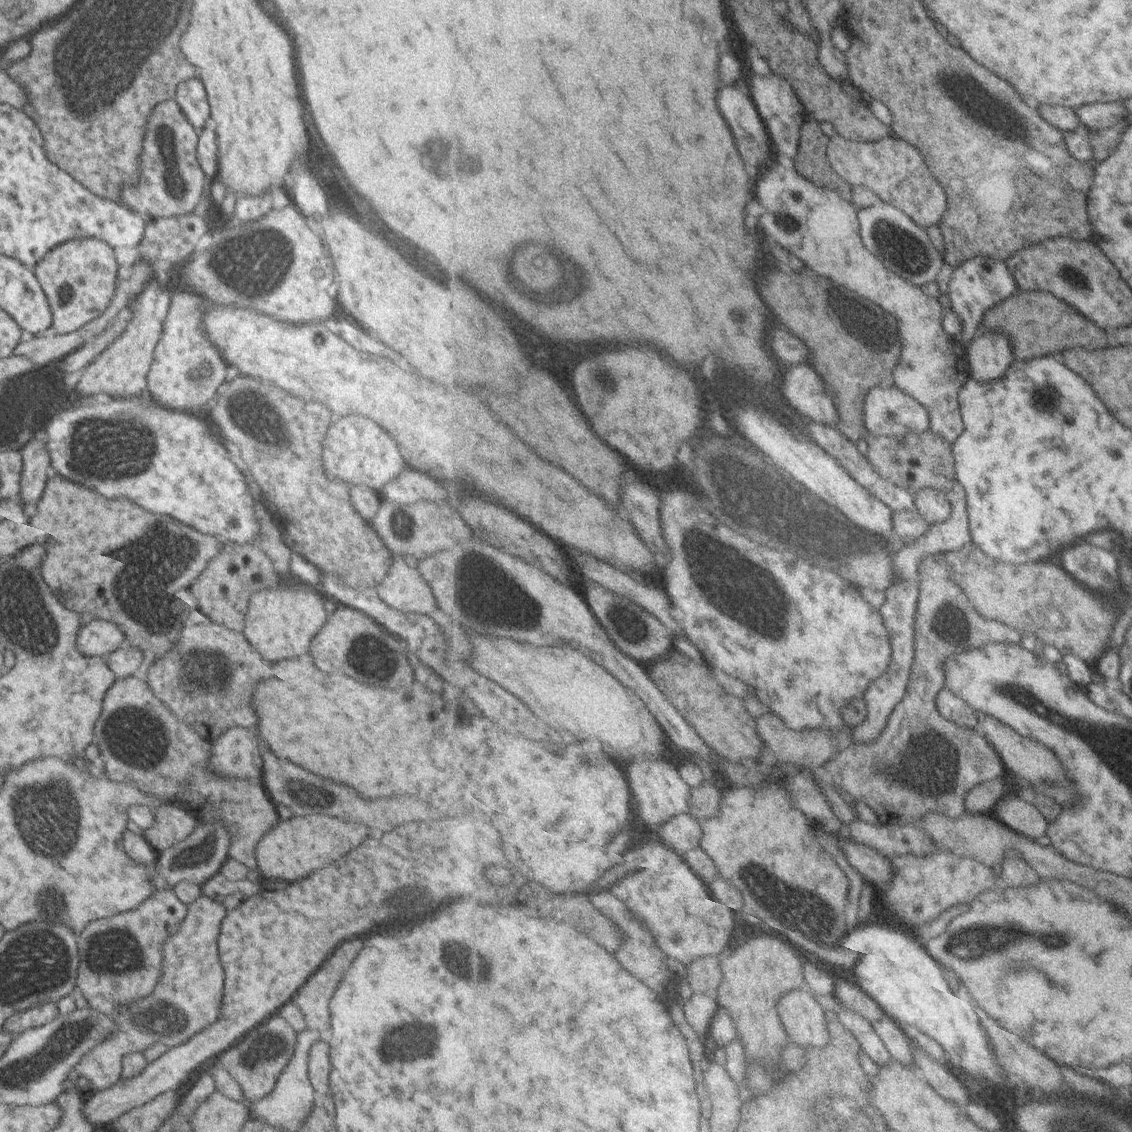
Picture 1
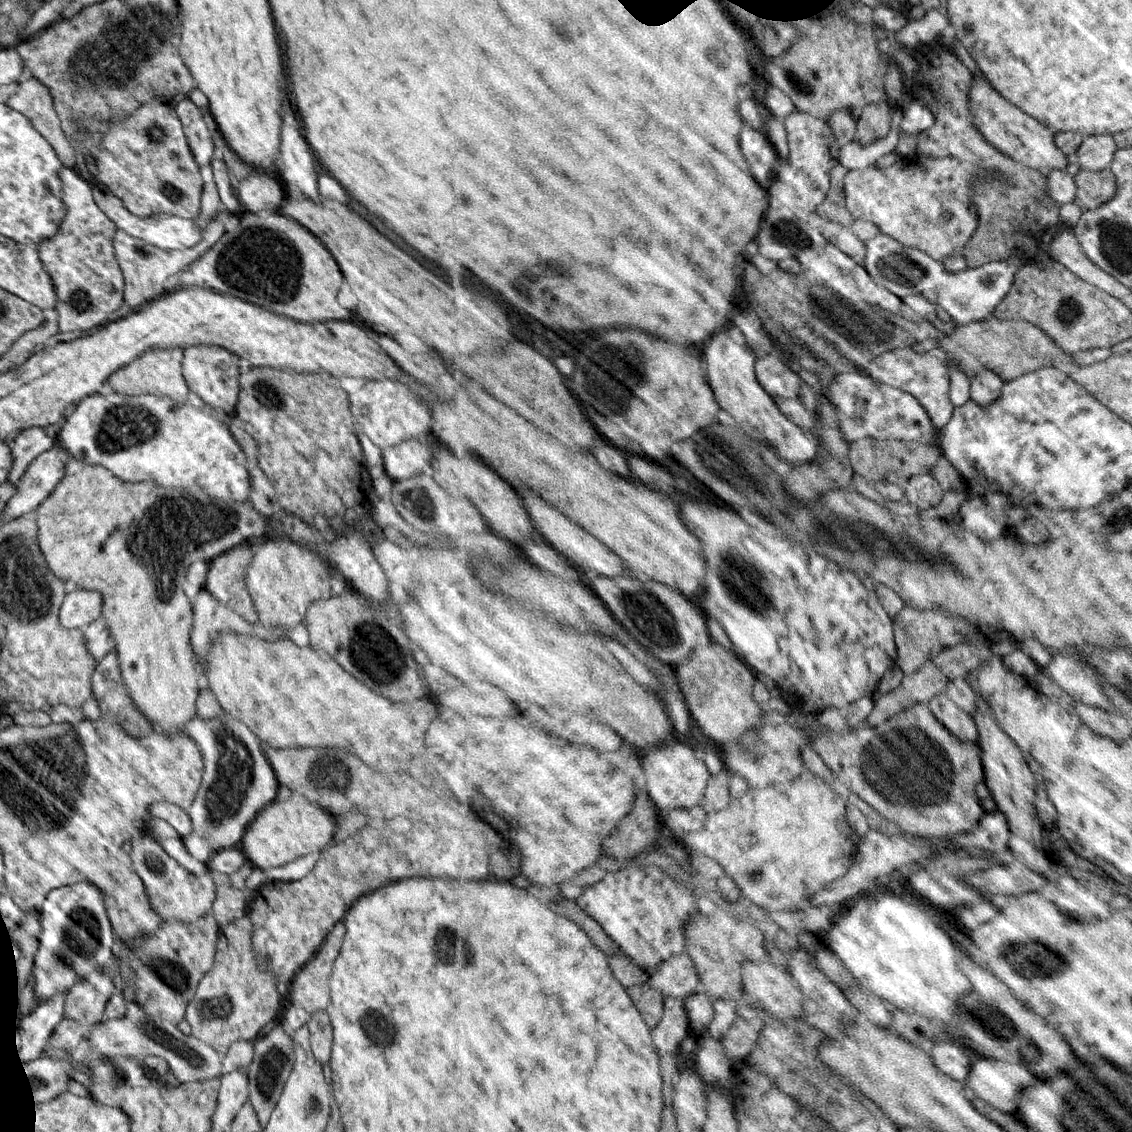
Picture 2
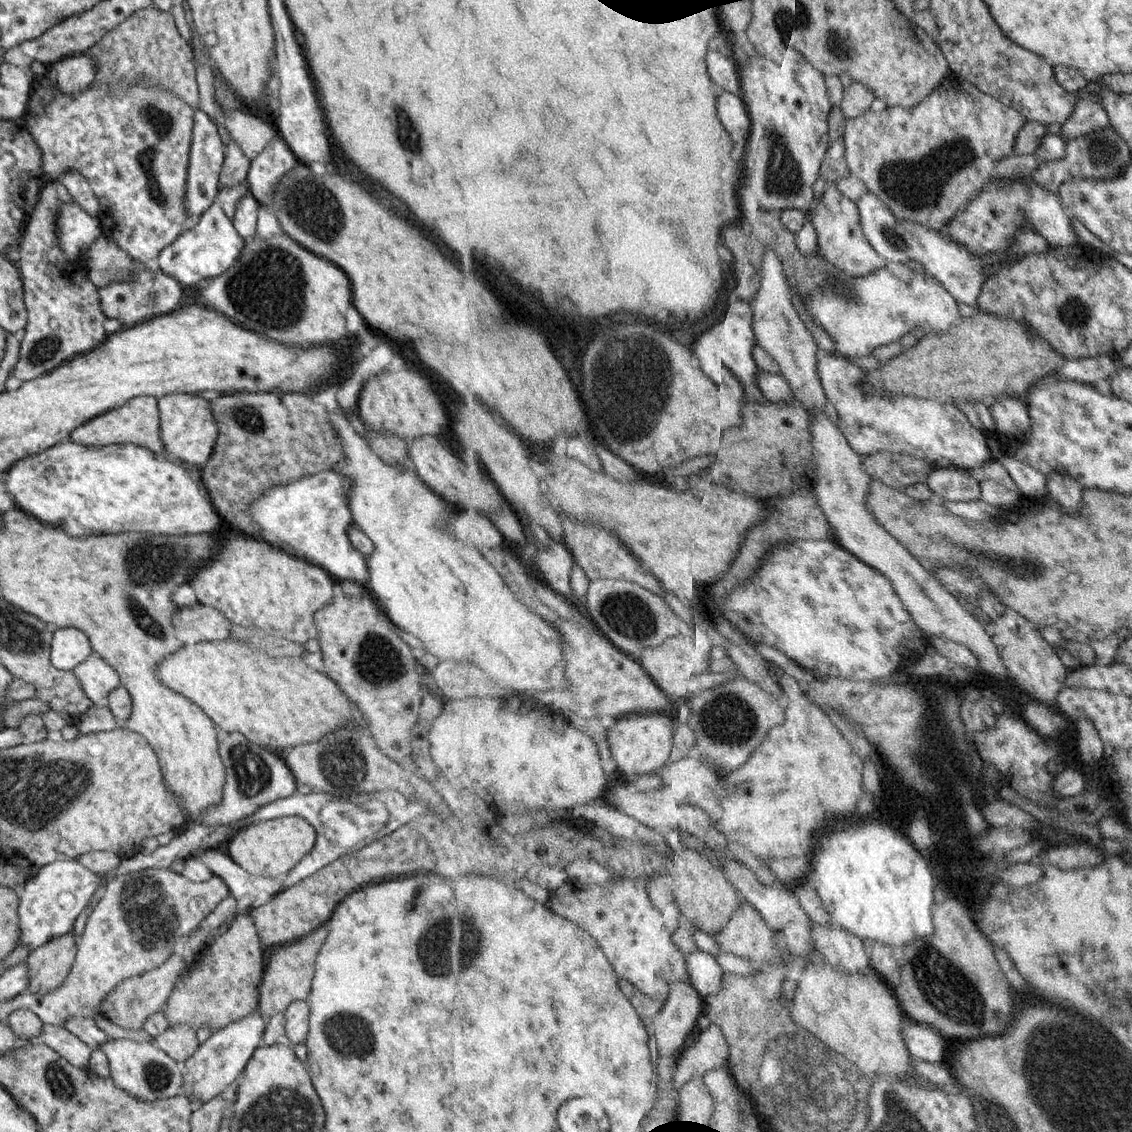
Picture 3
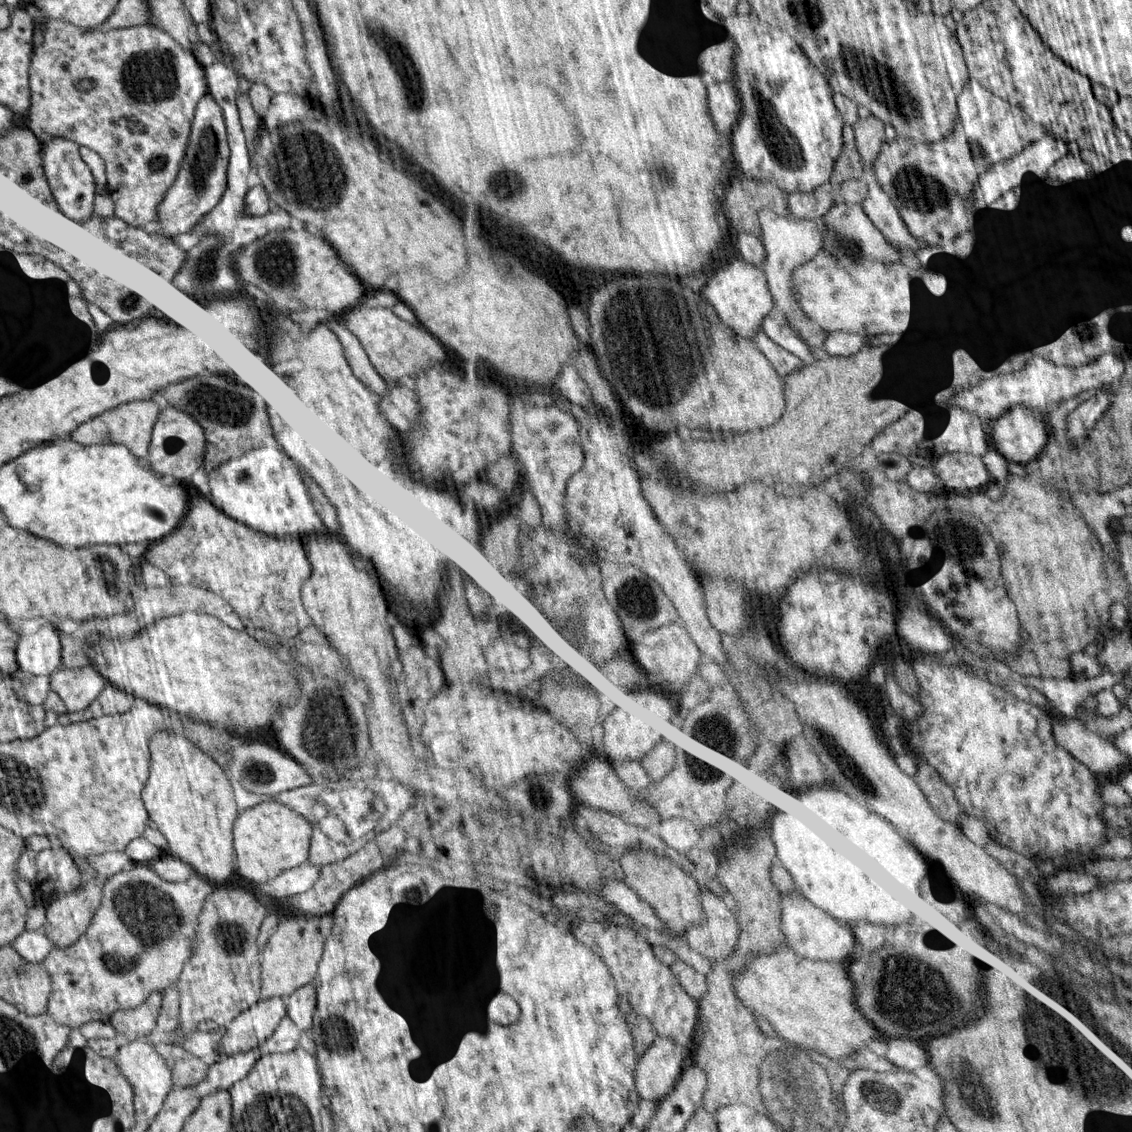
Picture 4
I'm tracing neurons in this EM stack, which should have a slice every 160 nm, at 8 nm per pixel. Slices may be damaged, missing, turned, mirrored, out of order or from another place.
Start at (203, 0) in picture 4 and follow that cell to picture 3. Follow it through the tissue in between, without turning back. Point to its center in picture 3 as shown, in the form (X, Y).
(22, 10)

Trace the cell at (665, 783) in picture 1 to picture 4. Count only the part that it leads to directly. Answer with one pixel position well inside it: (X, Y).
(633, 730)

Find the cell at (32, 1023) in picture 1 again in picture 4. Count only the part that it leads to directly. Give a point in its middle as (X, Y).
(67, 918)

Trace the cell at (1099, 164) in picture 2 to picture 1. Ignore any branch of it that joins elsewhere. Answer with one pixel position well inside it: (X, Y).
(1102, 115)

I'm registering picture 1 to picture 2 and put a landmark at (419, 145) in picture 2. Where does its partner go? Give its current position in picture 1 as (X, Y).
(421, 106)

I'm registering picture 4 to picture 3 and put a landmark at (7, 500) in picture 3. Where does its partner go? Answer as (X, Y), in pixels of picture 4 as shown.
(4, 500)

